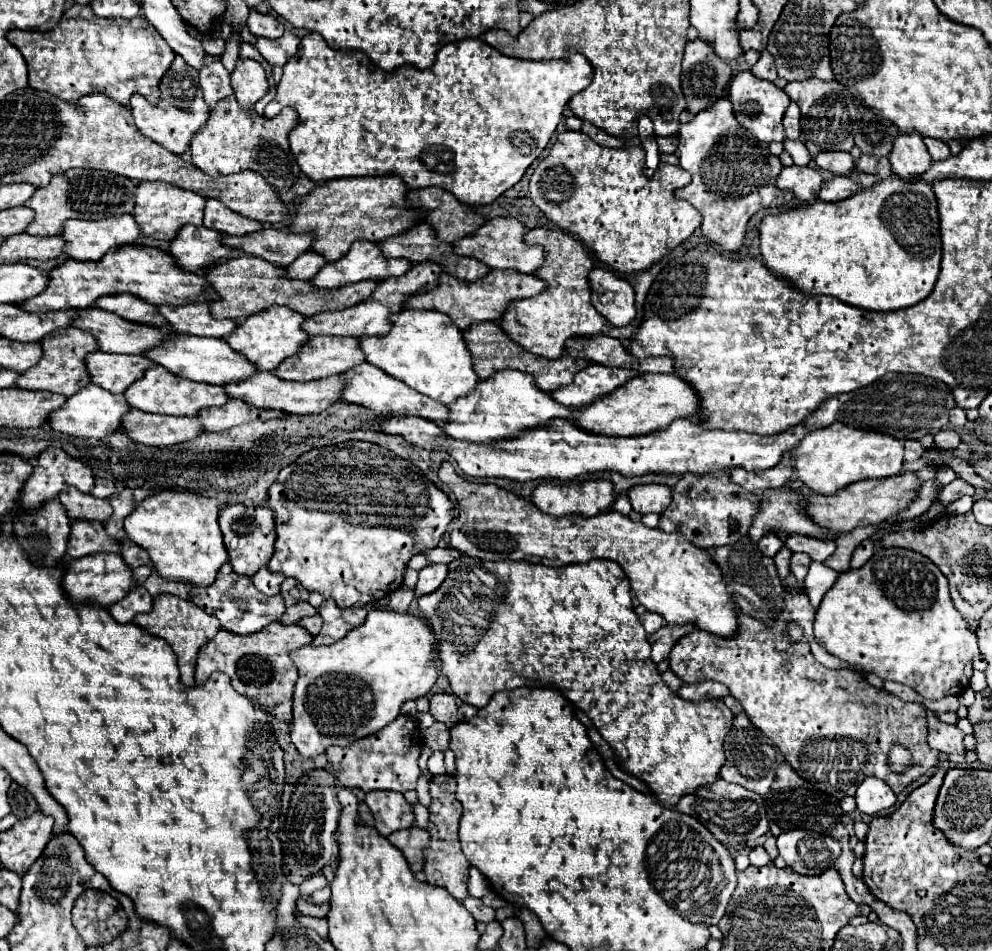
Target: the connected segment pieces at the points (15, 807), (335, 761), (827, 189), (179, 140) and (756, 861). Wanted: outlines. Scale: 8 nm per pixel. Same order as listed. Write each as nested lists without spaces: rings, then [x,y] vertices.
[[[11,783],[11,787],[9,787],[9,805],[11,805],[11,811],[19,819],[33,815],[39,807],[35,797],[25,787],[19,787],[19,783]]]
[[[399,715],[399,719],[391,721],[383,731],[375,735],[367,735],[367,739],[359,739],[347,747],[329,747],[325,751],[329,763],[335,769],[337,779],[345,787],[359,787],[365,793],[377,789],[391,789],[391,791],[409,791],[415,789],[421,769],[417,765],[421,753],[421,731],[417,721],[407,715]]]
[[[831,177],[823,183],[821,191],[819,191],[819,199],[823,201],[841,201],[847,199],[851,195],[855,195],[859,191],[859,185],[851,179],[851,177]]]
[[[177,55],[173,59],[171,67],[167,69],[167,73],[163,75],[159,89],[161,89],[161,97],[159,97],[157,105],[147,103],[147,99],[143,99],[143,95],[131,95],[129,107],[133,111],[137,129],[145,137],[163,145],[167,151],[181,155],[187,149],[193,133],[199,131],[209,117],[209,107],[203,101],[203,93],[199,87],[199,71],[195,71],[193,67],[187,67],[185,59],[181,55]]]
[[[759,845],[759,847],[755,847],[755,849],[749,853],[749,861],[751,861],[751,865],[767,865],[771,859],[769,859],[765,847]]]

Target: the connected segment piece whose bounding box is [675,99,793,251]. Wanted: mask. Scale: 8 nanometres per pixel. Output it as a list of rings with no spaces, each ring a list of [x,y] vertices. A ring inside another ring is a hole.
[[[725,99],[715,103],[707,111],[701,111],[689,123],[681,125],[679,147],[677,147],[675,155],[679,157],[679,165],[685,171],[689,171],[693,177],[691,183],[687,187],[677,189],[675,195],[689,201],[691,205],[695,205],[701,211],[701,215],[703,215],[701,233],[705,237],[709,237],[713,243],[721,245],[725,251],[737,251],[743,245],[745,227],[753,213],[757,213],[763,207],[781,207],[781,205],[787,205],[793,201],[793,195],[789,191],[779,191],[775,187],[775,179],[779,177],[779,171],[783,169],[779,157],[771,155],[767,143],[759,143],[759,139],[755,139],[751,133],[747,133],[747,131],[743,131],[743,127],[739,127],[739,123],[735,121],[731,103]]]

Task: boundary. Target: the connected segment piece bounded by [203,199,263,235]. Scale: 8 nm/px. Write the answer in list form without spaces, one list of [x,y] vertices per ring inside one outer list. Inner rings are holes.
[[[207,199],[203,225],[217,229],[221,233],[227,233],[227,235],[245,235],[245,233],[259,231],[263,227],[259,221],[247,219],[247,217],[231,211],[223,203],[219,203],[219,199]]]

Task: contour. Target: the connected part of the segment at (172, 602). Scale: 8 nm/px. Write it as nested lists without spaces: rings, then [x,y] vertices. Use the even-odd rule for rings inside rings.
[[[161,595],[161,597],[155,597],[153,611],[137,615],[133,621],[139,627],[143,627],[147,633],[163,637],[171,645],[171,649],[177,655],[177,665],[179,665],[179,671],[181,671],[181,681],[187,683],[187,687],[195,685],[197,653],[203,647],[203,643],[211,641],[215,637],[215,633],[221,629],[219,619],[215,619],[213,615],[209,615],[207,611],[203,611],[201,607],[191,603],[189,599],[179,599],[177,595]]]

